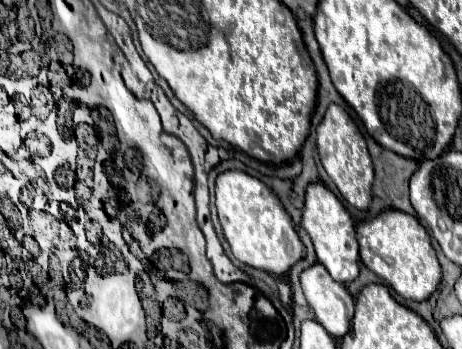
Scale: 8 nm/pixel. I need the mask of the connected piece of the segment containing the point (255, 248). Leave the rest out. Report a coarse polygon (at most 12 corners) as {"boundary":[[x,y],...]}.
{"boundary":[[242,170],[218,174],[238,262],[282,276],[304,246],[278,196]]}

